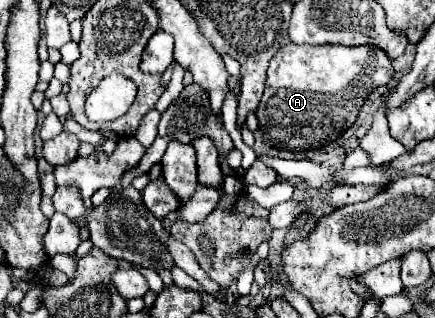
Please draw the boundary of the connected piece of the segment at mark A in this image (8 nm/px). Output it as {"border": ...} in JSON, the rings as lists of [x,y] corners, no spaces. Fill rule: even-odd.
{"border":[[[283,46],[269,64],[265,92],[255,112],[263,140],[277,150],[283,150],[281,140],[285,140],[289,134],[331,134],[337,140],[355,122],[363,102],[373,92],[373,88],[389,84],[391,76],[391,60],[375,46]]]}

